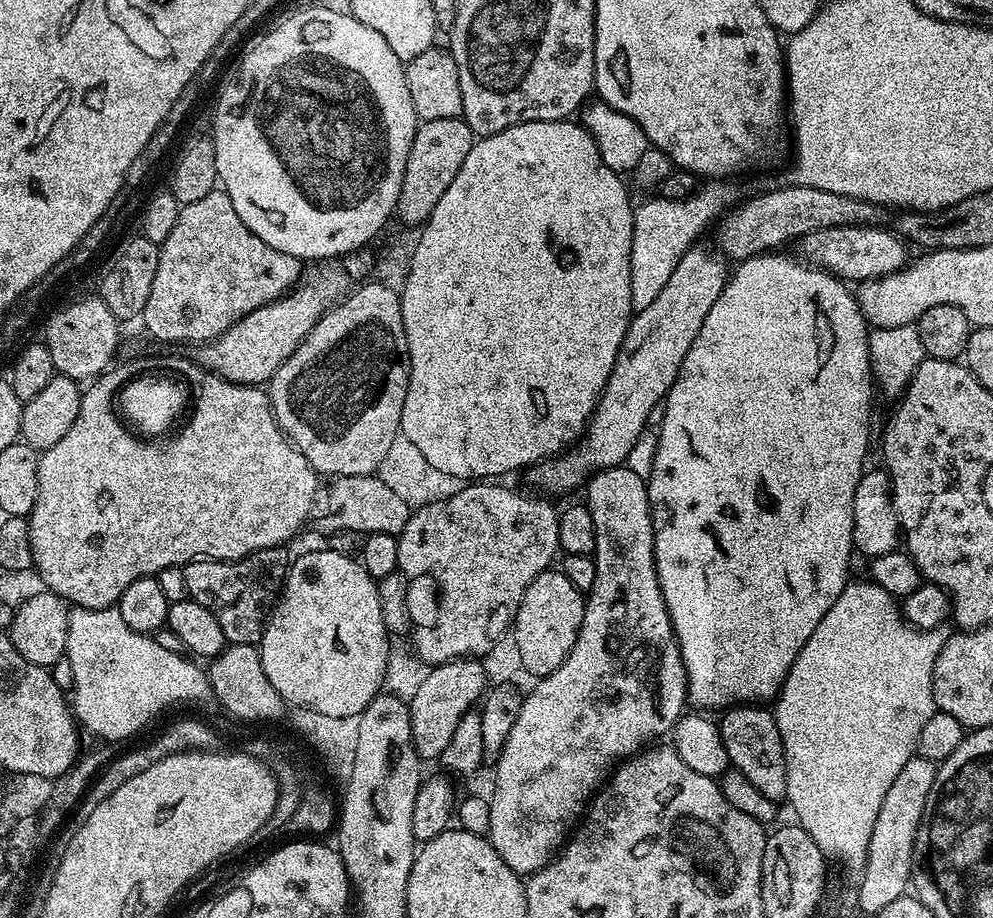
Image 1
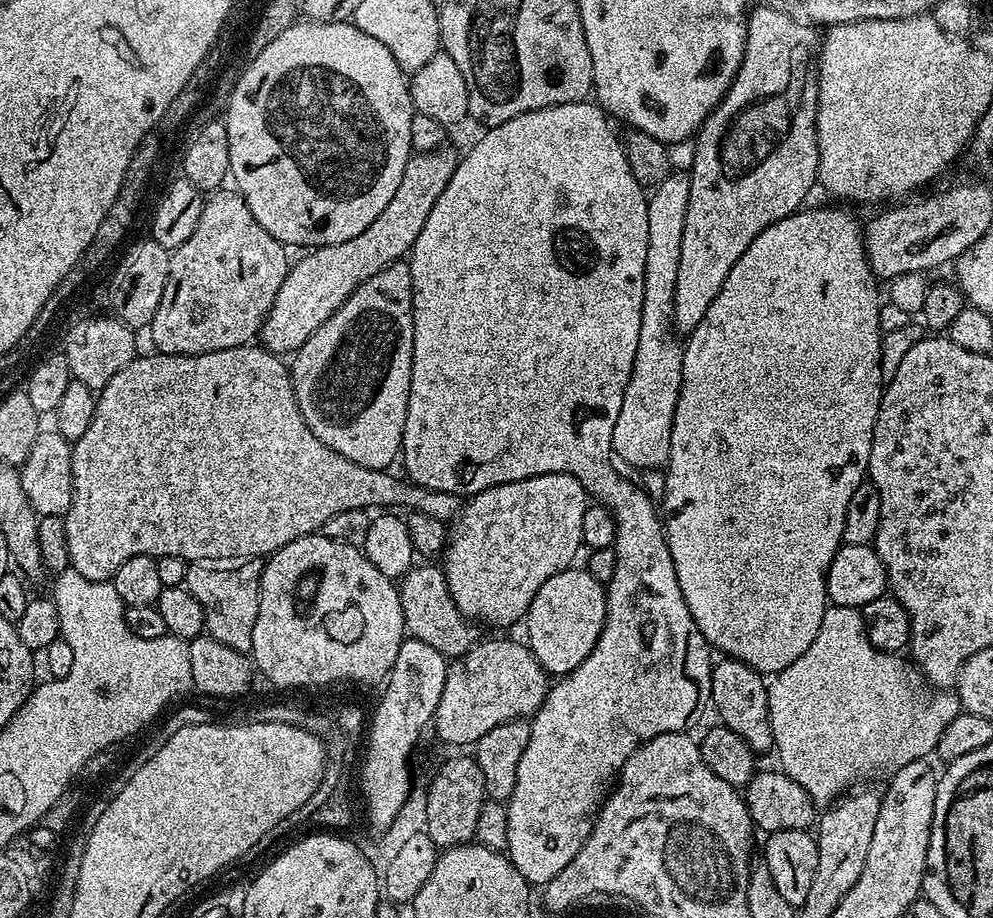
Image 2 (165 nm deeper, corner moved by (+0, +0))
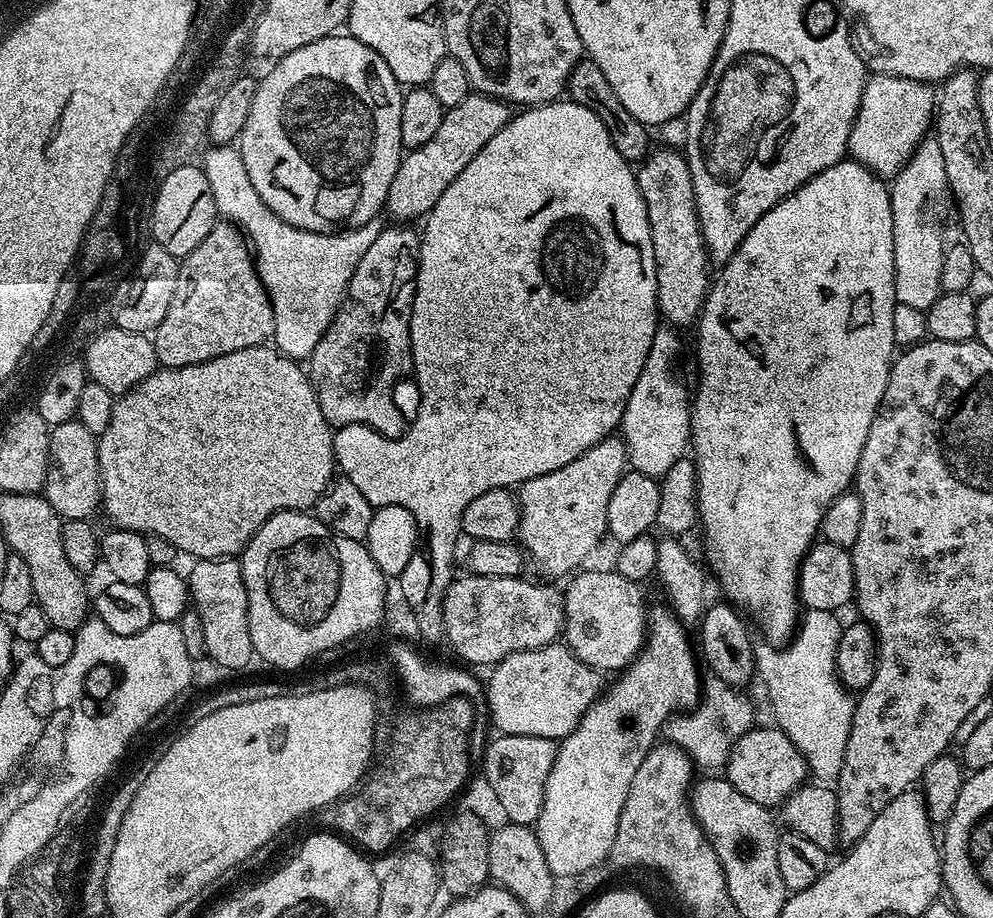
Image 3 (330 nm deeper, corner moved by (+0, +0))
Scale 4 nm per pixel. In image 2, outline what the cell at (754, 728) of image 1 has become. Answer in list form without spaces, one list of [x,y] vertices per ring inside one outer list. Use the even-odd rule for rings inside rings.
[[[720,658],[712,665],[710,678],[711,707],[720,715],[719,723],[734,730],[757,754],[771,753],[774,748],[774,730],[768,717],[768,684],[765,677],[740,660]]]

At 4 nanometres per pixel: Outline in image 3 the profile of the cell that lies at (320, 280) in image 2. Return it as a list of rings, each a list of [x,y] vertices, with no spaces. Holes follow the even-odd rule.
[[[470,94],[458,106],[447,109],[442,118],[442,126],[426,146],[405,151],[400,157],[398,174],[394,174],[394,182],[390,182],[387,215],[392,215],[396,222],[416,222],[427,217],[428,211],[442,198],[446,186],[470,166],[470,158],[502,130],[510,119],[509,105],[503,100],[495,100],[492,96]],[[420,216],[420,217],[419,217]]]

